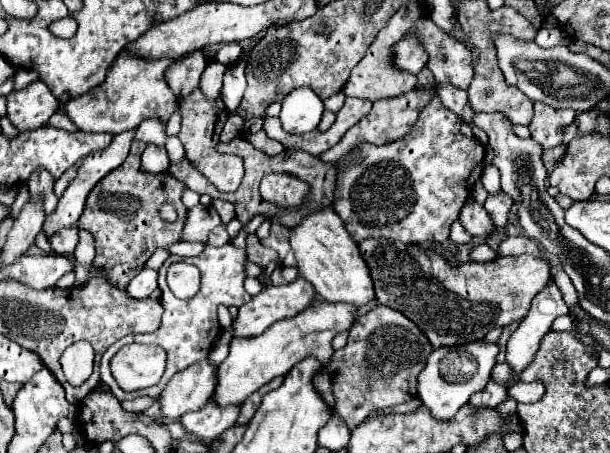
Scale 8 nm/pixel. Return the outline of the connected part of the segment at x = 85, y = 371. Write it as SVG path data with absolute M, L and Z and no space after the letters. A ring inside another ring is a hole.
M75 342L63 352L63 358L65 358L65 362L61 362L61 368L63 368L67 382L73 386L81 386L81 382L85 382L93 372L95 352L93 352L91 344Z

